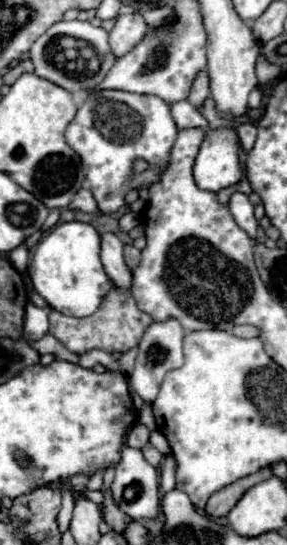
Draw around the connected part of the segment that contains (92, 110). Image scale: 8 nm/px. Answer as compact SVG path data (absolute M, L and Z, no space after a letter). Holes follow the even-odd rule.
M93 91L89 93L75 119L69 123L65 137L67 145L81 157L91 193L103 213L115 213L123 207L127 189L139 189L159 179L159 173L169 163L169 151L175 143L177 125L169 105L157 95L137 95L127 91ZM135 159L149 163L143 173L133 171Z

